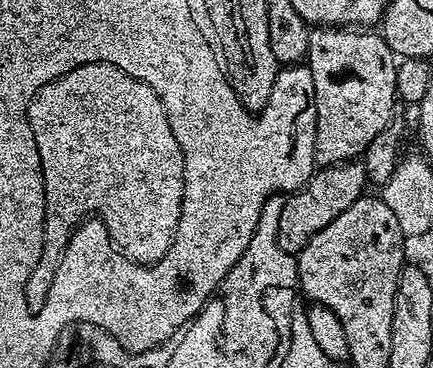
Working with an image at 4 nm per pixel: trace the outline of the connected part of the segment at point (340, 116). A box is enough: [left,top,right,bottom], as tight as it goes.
[307,25,399,168]

